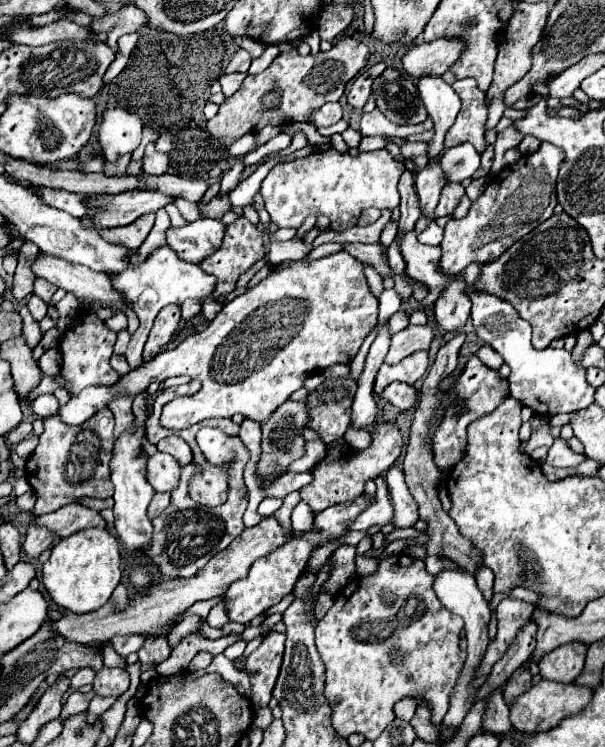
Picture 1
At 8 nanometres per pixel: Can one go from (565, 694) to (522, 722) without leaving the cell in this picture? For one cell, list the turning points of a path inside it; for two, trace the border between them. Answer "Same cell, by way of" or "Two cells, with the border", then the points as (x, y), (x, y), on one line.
Same cell, by way of (541, 715)

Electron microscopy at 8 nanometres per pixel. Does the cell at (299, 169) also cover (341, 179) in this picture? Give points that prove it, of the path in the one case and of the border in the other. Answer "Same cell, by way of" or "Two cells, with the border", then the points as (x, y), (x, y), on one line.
Same cell, by way of (345, 172), (343, 180)

